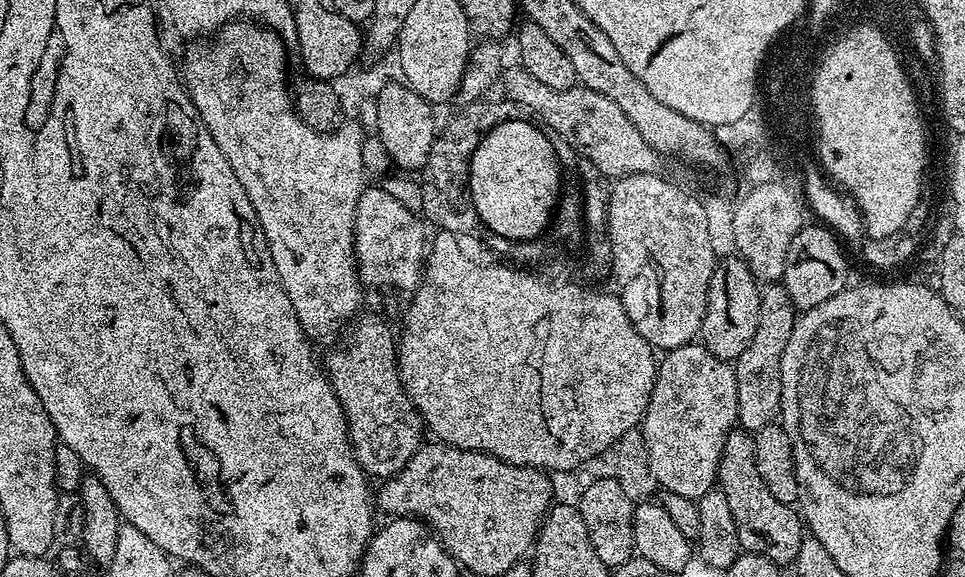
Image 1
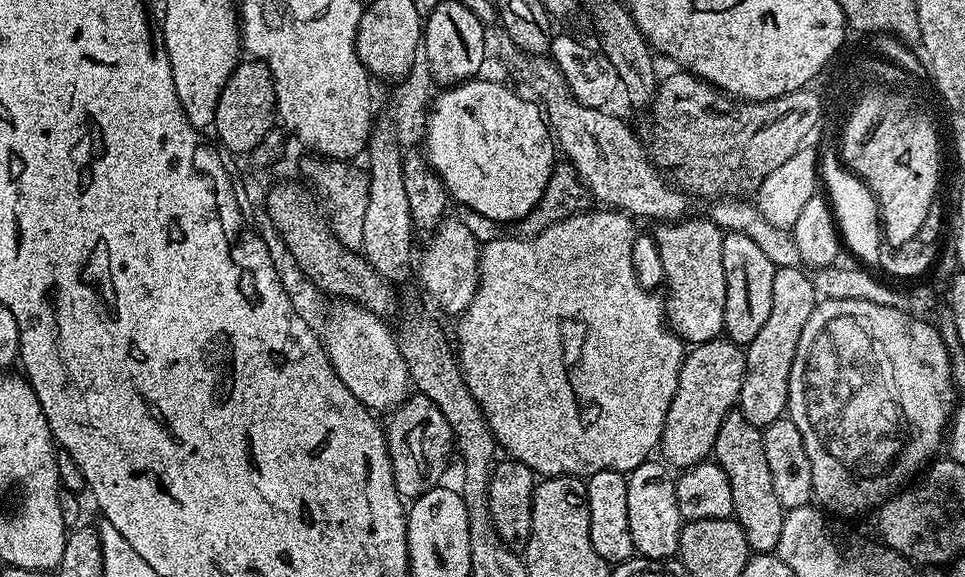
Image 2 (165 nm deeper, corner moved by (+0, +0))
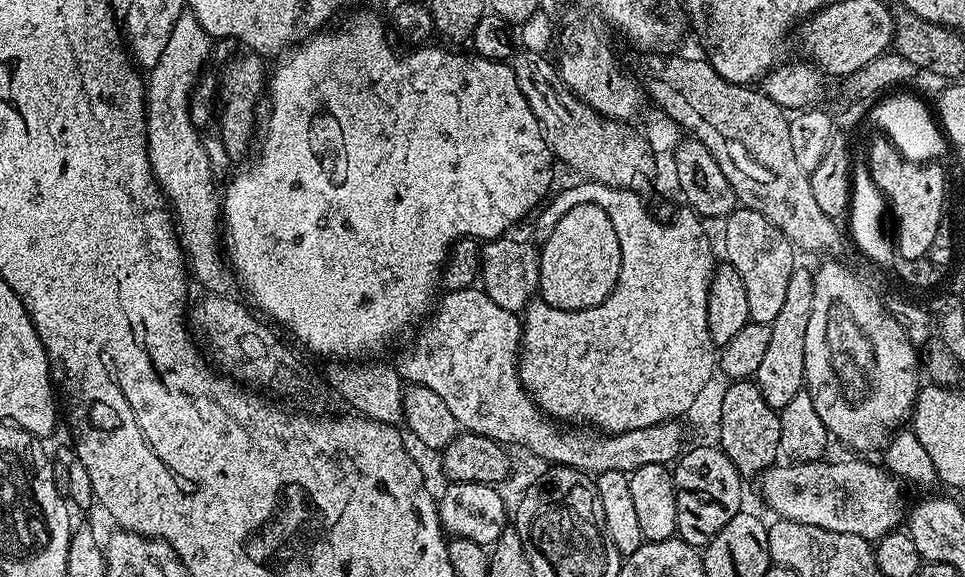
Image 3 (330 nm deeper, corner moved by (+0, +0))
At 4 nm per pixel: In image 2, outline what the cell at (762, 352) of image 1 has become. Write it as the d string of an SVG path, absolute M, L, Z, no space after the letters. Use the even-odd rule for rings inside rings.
M803 267L776 269L770 318L766 318L762 330L758 330L758 335L746 345L746 370L738 410L746 422L761 430L787 413L790 370L794 366L794 354L798 354L798 338L802 338L802 330L806 330L806 322L810 322L810 314L818 303L812 277L804 271Z

